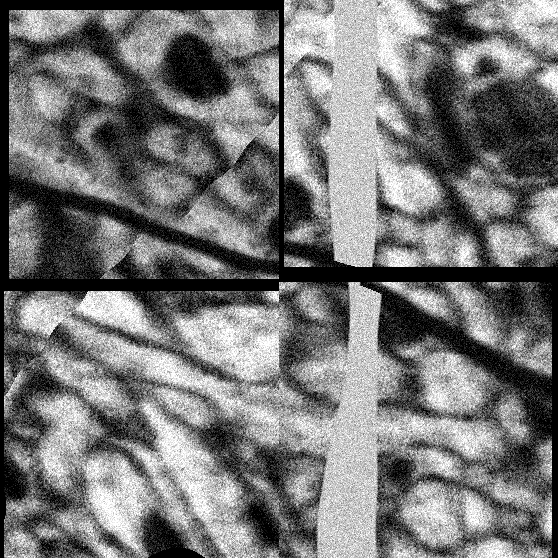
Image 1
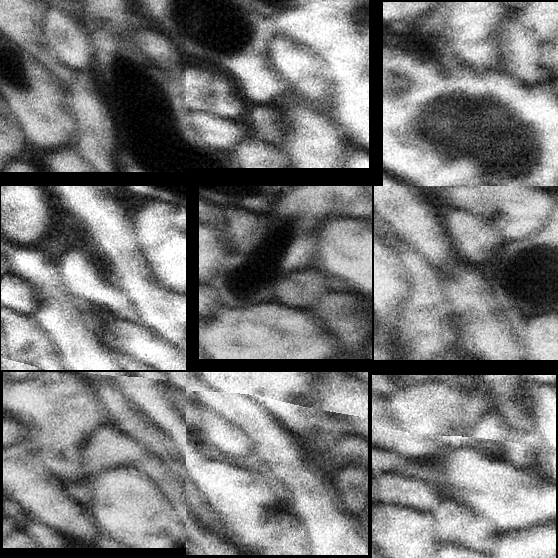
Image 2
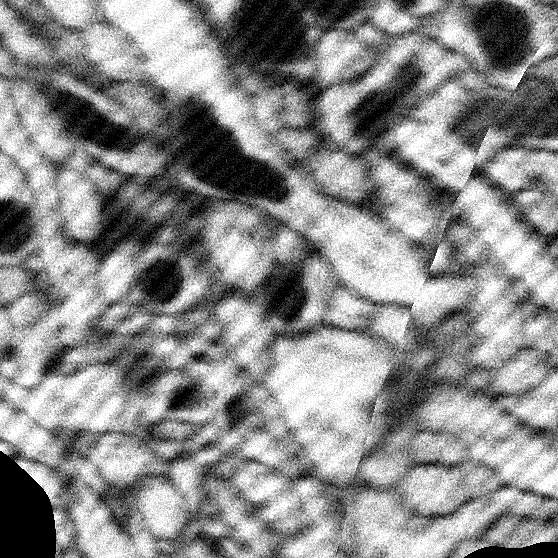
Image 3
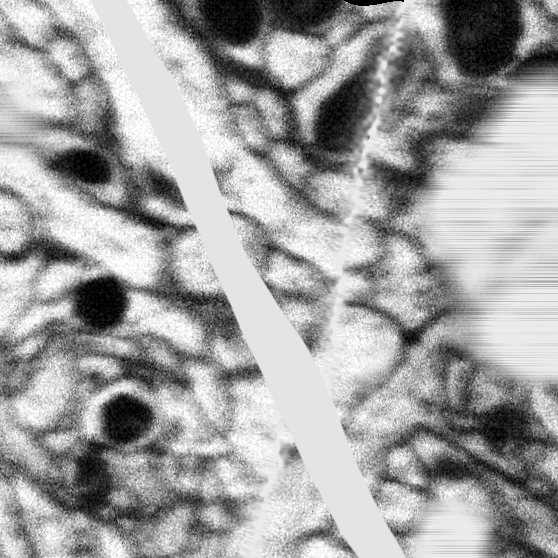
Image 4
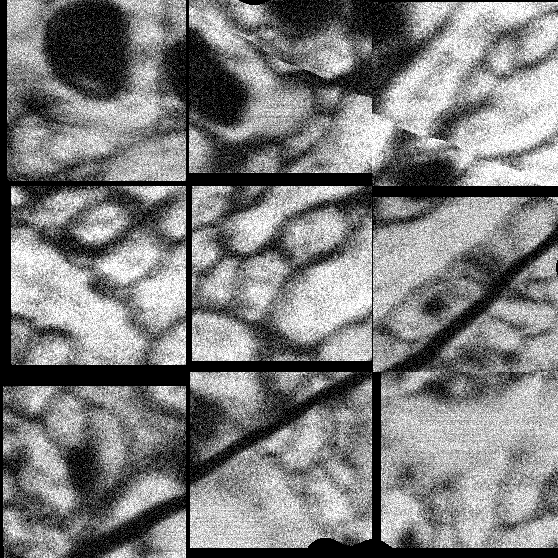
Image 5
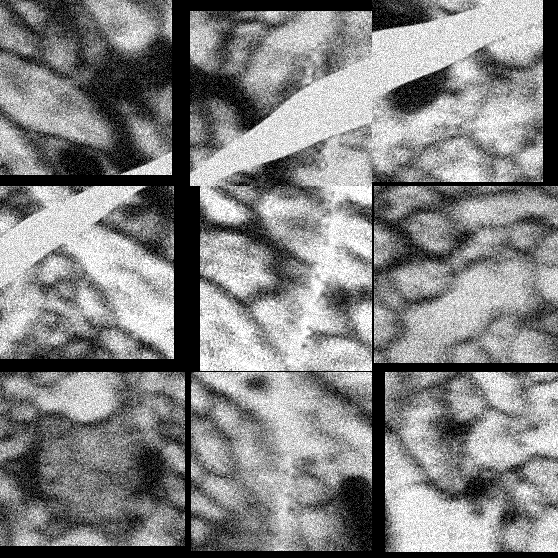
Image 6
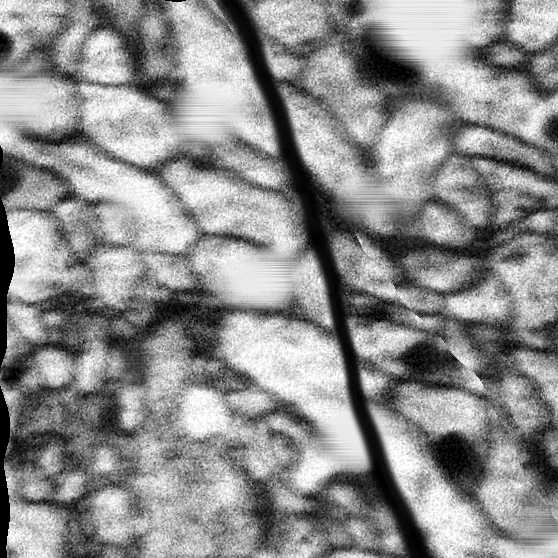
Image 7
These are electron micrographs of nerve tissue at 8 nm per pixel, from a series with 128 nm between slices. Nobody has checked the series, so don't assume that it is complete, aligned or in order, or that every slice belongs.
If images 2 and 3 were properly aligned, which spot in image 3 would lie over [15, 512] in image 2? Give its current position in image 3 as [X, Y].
[61, 522]

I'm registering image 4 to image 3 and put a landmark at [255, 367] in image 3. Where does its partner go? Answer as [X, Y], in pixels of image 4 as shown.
[194, 385]

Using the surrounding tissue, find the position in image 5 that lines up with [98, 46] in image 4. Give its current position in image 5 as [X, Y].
[472, 49]

